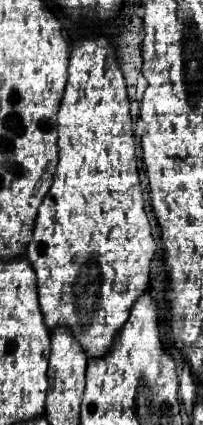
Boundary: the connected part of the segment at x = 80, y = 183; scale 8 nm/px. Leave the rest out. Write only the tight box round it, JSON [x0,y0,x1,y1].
[26,37,156,359]

